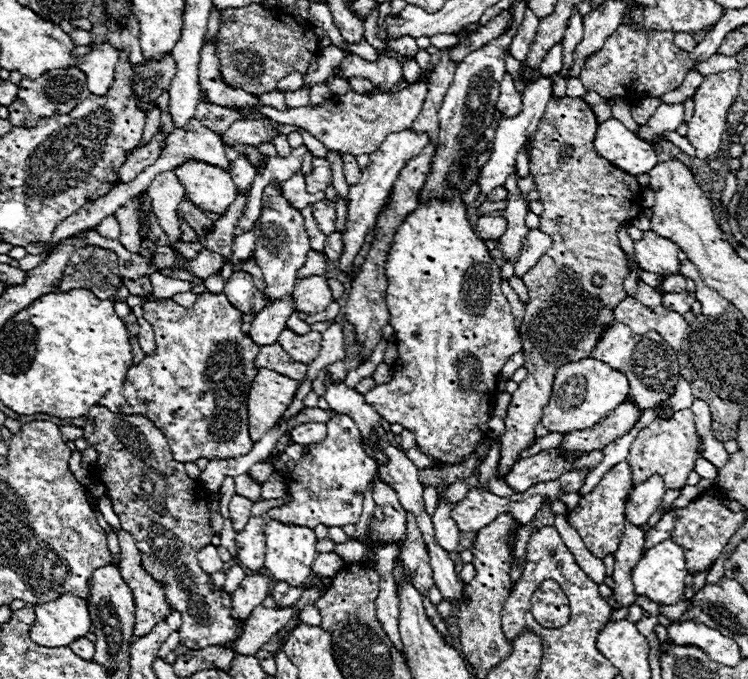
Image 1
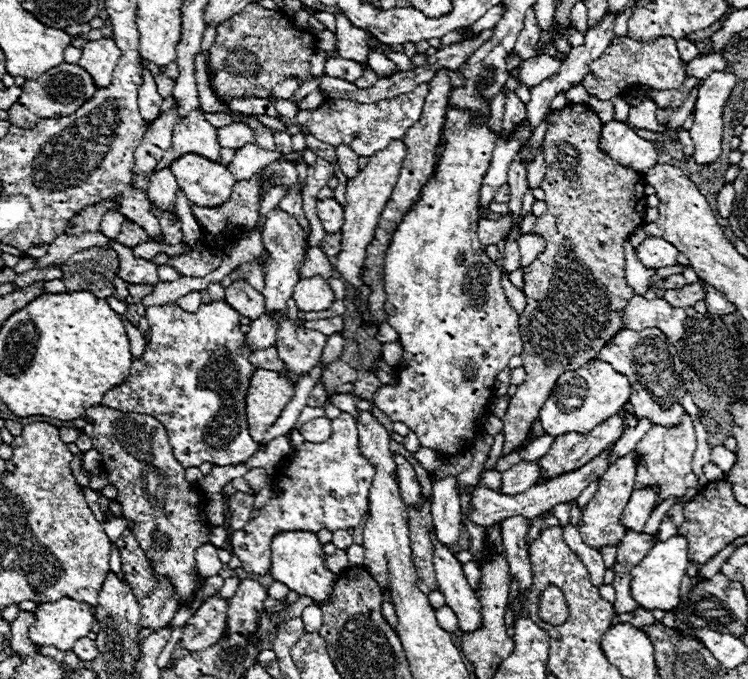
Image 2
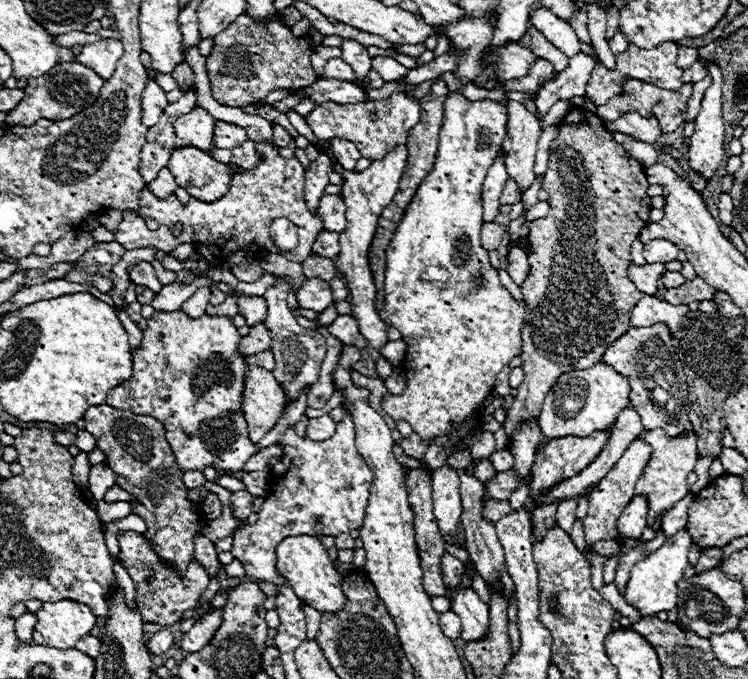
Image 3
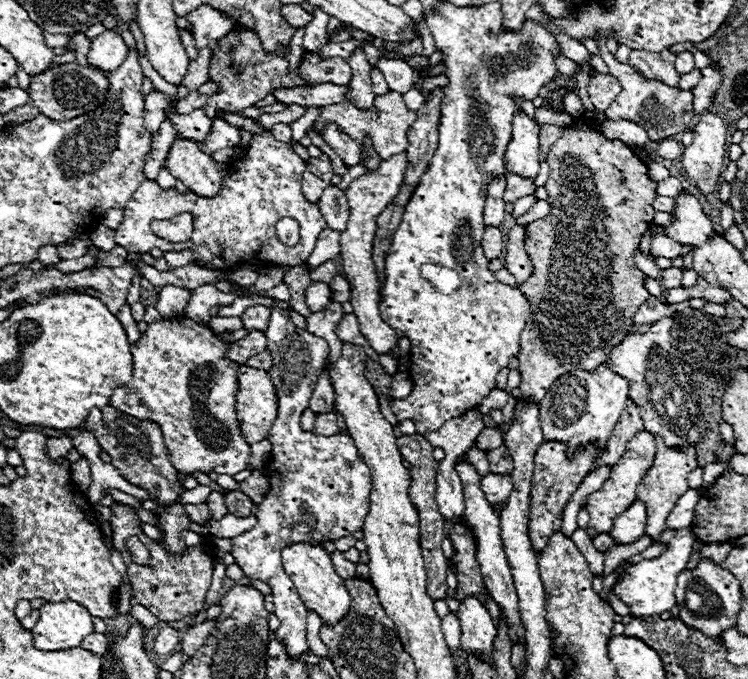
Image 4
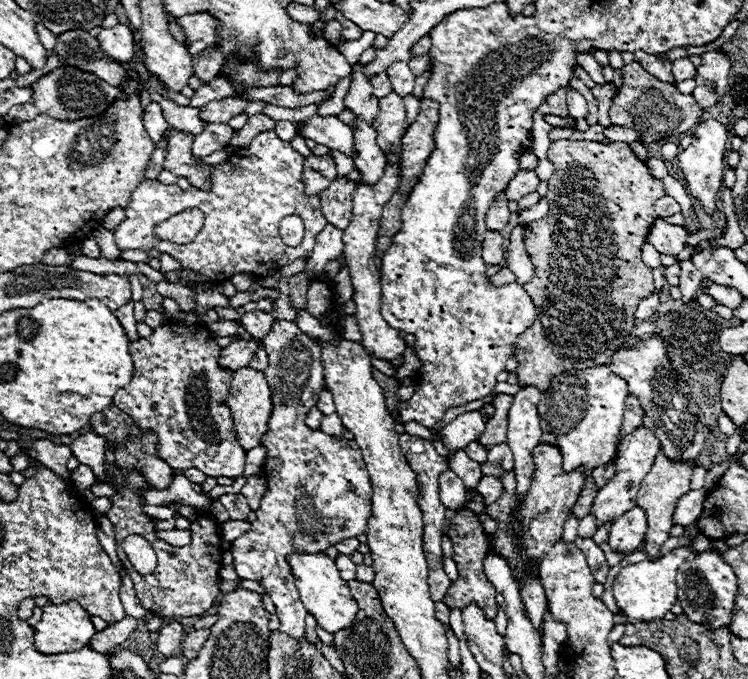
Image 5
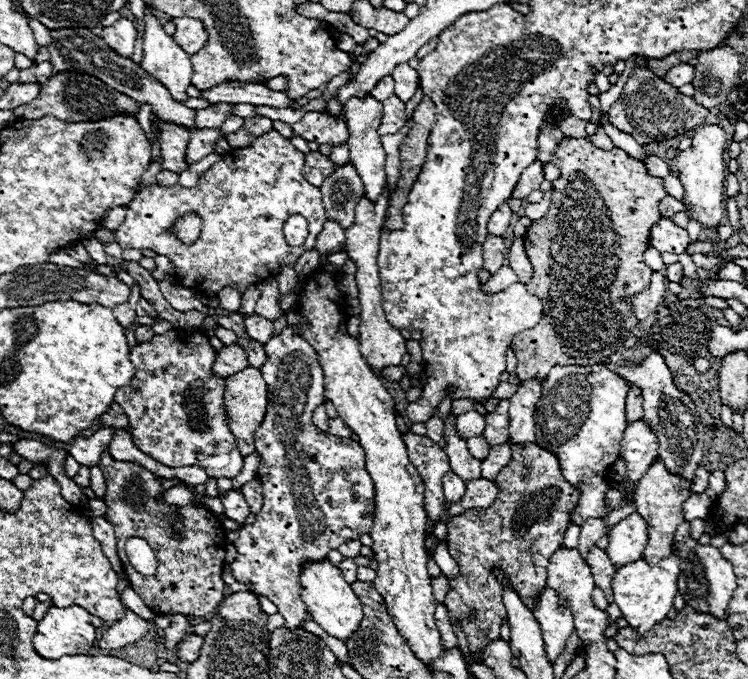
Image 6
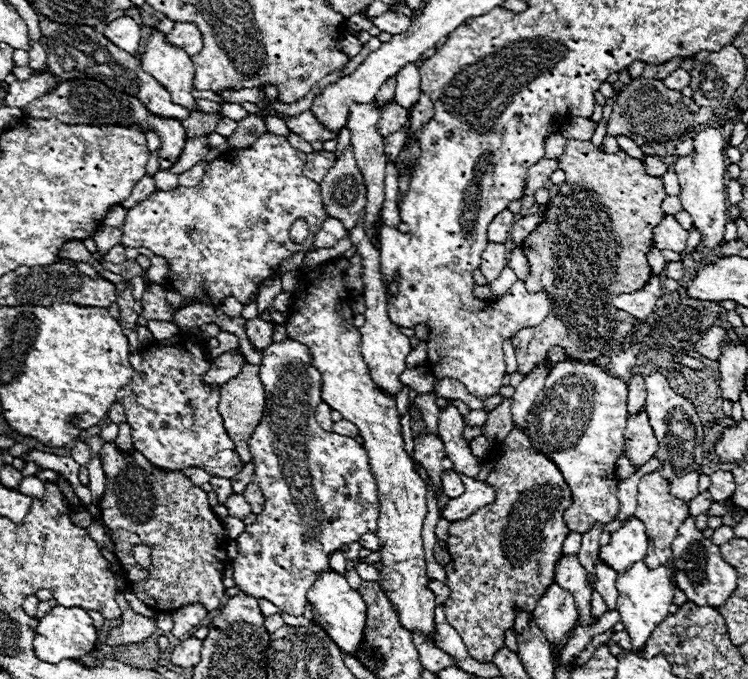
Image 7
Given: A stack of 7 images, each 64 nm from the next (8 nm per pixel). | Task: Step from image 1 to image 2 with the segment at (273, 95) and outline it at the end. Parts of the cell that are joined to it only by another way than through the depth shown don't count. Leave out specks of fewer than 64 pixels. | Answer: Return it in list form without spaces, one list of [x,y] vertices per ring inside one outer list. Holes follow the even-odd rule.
[[[268,96],[268,100],[274,104],[274,108],[282,114],[282,116],[286,116],[286,118],[292,118],[294,114],[296,114],[296,110],[298,110],[298,106],[296,104],[290,104],[290,100],[282,100],[282,98],[272,98],[272,96]]]

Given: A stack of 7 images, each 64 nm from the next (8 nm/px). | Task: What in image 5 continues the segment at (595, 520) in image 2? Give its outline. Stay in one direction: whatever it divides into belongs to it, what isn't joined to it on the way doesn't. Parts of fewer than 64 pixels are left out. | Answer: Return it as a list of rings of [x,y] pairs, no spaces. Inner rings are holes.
[[[644,426],[636,428],[630,436],[626,436],[622,440],[618,456],[626,458],[628,462],[614,462],[614,466],[616,466],[614,478],[610,478],[610,482],[604,488],[598,490],[598,494],[594,498],[594,504],[592,504],[592,516],[596,518],[598,526],[602,526],[602,524],[606,524],[610,520],[616,520],[626,510],[636,506],[636,492],[640,488],[640,482],[644,480],[644,476],[652,468],[652,462],[654,462],[654,458],[658,454],[658,448],[660,448],[660,440],[648,428],[644,428]]]

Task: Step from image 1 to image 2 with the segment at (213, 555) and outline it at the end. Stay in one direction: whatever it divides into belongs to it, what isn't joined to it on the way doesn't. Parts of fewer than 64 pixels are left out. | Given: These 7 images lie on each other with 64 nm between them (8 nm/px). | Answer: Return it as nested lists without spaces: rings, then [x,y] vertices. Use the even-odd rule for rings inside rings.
[[[210,542],[200,546],[200,550],[196,550],[196,562],[198,562],[198,570],[200,574],[204,574],[204,578],[216,576],[220,574],[220,570],[224,568],[224,564],[220,562],[218,554],[216,554],[216,546],[212,546]]]

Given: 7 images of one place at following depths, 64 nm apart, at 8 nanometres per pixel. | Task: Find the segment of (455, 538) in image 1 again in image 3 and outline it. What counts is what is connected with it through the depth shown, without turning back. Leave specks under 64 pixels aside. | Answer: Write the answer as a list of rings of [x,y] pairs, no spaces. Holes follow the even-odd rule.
[[[438,468],[432,472],[432,500],[434,514],[442,536],[452,536],[460,524],[462,500],[460,500],[460,478],[454,470]]]

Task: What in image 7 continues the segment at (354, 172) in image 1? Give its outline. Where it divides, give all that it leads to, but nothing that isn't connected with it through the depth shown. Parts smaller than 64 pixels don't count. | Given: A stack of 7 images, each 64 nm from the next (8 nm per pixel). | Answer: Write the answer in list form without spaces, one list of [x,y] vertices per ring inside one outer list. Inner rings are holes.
[[[310,110],[290,118],[286,126],[290,128],[290,132],[302,136],[306,142],[326,142],[326,140],[334,140],[340,136],[340,132],[328,132],[324,124]]]

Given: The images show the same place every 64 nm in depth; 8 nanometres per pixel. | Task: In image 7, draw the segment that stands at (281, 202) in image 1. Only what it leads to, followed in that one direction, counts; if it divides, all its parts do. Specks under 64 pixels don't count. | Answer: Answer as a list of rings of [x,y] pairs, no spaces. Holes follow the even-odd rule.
[[[302,218],[294,220],[294,224],[290,226],[290,234],[292,234],[292,242],[304,242],[308,236],[308,226]],[[290,338],[272,342],[264,350],[260,380],[268,402],[264,418],[250,438],[250,450],[256,466],[252,482],[262,490],[264,510],[256,516],[256,522],[246,526],[246,530],[236,538],[238,556],[232,560],[232,572],[236,586],[244,594],[266,598],[284,614],[302,616],[306,608],[306,592],[316,580],[316,572],[328,570],[328,554],[340,550],[348,542],[358,542],[362,534],[376,530],[380,510],[378,488],[370,474],[368,456],[362,444],[354,438],[322,430],[312,416],[316,406],[322,402],[322,374],[314,368],[308,346]]]

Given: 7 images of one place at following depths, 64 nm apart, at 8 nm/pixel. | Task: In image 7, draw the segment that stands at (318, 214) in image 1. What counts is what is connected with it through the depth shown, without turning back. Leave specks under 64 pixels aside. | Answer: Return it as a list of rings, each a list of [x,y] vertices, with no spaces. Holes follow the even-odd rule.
[[[348,148],[334,164],[334,168],[320,182],[324,194],[324,210],[338,218],[346,230],[354,228],[360,210],[366,206],[366,184],[358,164]]]

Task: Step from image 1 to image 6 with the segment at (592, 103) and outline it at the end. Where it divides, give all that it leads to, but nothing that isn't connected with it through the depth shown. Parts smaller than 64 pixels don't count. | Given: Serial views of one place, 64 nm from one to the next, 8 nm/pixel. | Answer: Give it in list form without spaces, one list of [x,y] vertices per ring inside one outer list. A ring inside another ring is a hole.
[[[634,66],[622,90],[622,96],[608,110],[608,120],[618,130],[630,134],[638,144],[650,144],[650,142],[670,140],[680,134],[686,134],[688,130],[694,130],[706,120],[708,114],[710,112],[704,106],[696,104],[692,96],[680,94],[674,86],[658,78],[648,68]],[[626,108],[628,108],[628,114],[626,114]]]

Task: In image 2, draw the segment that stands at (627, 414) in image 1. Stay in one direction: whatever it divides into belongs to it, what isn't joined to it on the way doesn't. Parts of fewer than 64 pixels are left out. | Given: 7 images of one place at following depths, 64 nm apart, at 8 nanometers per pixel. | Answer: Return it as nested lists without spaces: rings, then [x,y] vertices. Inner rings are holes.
[[[628,410],[614,414],[612,418],[608,418],[608,422],[602,422],[588,434],[568,432],[558,436],[550,452],[540,458],[540,466],[546,478],[552,480],[564,472],[578,470],[580,466],[602,454],[604,448],[614,444],[624,434],[624,412]]]

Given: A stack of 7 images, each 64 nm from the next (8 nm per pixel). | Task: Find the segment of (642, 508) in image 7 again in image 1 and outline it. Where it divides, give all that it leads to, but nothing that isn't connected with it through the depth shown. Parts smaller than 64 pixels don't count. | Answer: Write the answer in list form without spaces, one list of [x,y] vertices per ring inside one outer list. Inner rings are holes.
[[[686,408],[675,412],[669,419],[656,419],[646,428],[642,428],[630,446],[626,462],[632,468],[634,484],[644,482],[656,472],[664,478],[666,488],[682,488],[686,486],[688,474],[694,470],[696,452],[698,452],[698,438],[694,428],[694,414]]]

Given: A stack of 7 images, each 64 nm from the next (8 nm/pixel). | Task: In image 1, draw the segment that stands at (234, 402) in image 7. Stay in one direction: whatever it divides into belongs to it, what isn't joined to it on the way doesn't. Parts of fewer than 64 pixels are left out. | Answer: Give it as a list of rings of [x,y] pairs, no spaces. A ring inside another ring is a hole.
[[[268,368],[258,370],[248,396],[250,438],[254,442],[264,432],[268,432],[276,420],[282,418],[282,414],[294,400],[296,390],[298,390],[296,380]]]

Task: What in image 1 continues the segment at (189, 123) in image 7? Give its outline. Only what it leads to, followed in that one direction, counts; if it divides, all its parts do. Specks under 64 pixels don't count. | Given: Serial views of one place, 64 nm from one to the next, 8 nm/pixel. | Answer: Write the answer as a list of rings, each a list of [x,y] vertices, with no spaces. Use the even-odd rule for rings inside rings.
[[[244,6],[240,10],[222,12],[216,52],[220,56],[222,78],[234,88],[242,88],[250,94],[270,92],[290,72],[306,74],[308,64],[318,50],[320,46],[314,28],[306,22],[296,22],[294,16],[280,8]]]

